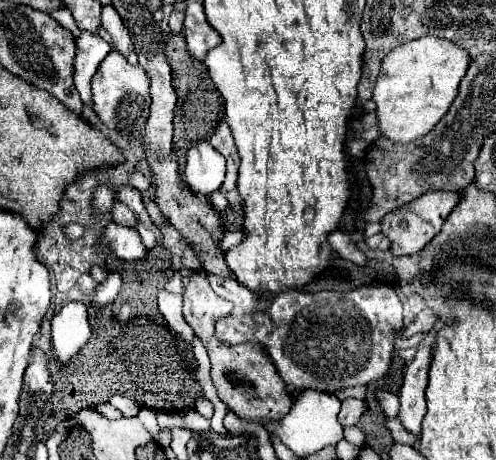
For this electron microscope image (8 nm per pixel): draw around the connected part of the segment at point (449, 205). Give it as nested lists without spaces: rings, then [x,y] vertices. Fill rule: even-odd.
[[[426,192],[426,196],[418,196],[418,200],[412,200],[410,204],[404,204],[402,208],[396,208],[388,212],[382,218],[382,232],[392,242],[390,250],[394,256],[412,256],[420,254],[426,244],[442,230],[442,224],[446,216],[452,212],[454,202],[458,202],[458,192]]]

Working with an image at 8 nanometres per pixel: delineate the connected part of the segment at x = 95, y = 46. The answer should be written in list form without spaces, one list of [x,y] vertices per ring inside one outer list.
[[[82,32],[82,36],[76,38],[76,64],[74,64],[74,70],[76,70],[76,72],[74,72],[74,84],[76,84],[76,90],[78,90],[78,94],[80,94],[80,98],[82,98],[82,102],[88,104],[90,108],[92,108],[90,80],[92,80],[92,76],[96,74],[100,62],[110,54],[110,50],[112,50],[110,44],[108,44],[106,40],[102,40],[100,36],[92,34],[92,32]]]

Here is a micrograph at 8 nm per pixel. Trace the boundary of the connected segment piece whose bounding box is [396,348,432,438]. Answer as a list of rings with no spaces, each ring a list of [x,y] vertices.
[[[418,348],[414,360],[404,370],[404,382],[398,392],[400,412],[398,420],[402,426],[416,438],[422,436],[422,420],[426,414],[424,390],[428,386],[428,366],[430,366],[430,348]]]

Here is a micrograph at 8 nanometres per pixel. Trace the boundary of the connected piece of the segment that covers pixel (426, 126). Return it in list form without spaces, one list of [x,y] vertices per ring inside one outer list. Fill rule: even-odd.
[[[422,36],[420,40],[406,42],[384,56],[372,92],[380,136],[396,144],[410,144],[426,136],[448,112],[468,64],[470,56],[466,50],[436,36]]]

